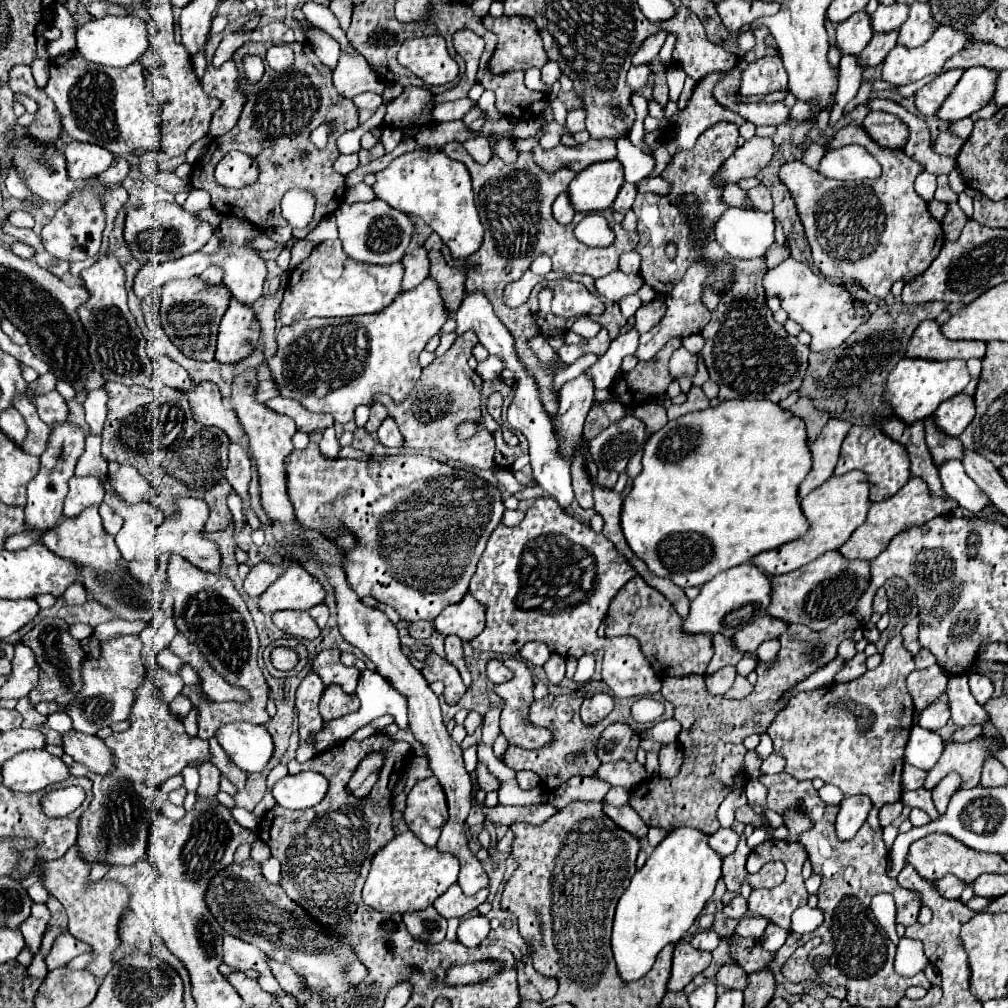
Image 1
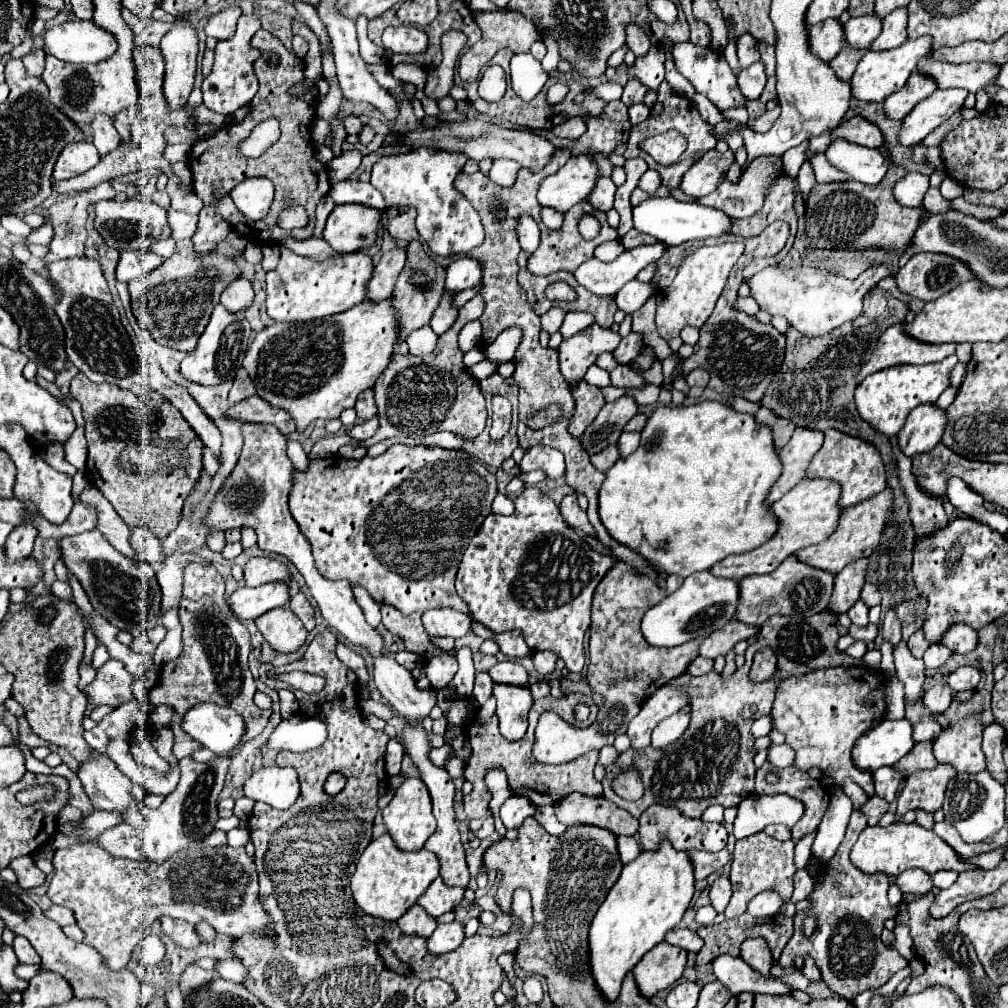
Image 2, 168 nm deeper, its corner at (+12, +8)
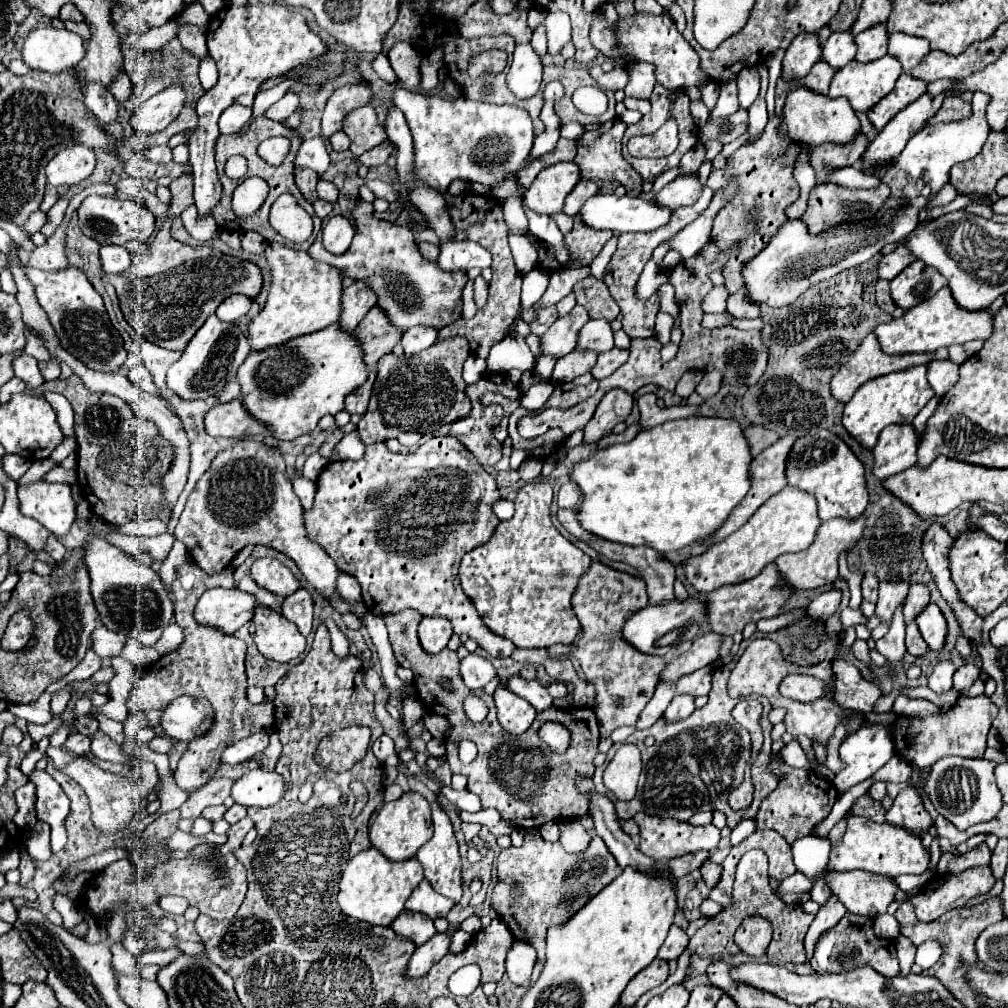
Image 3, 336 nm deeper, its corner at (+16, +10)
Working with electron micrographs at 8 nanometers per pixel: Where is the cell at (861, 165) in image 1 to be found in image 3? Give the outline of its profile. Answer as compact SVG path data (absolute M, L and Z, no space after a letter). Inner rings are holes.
M976 92L972 100L972 114L968 118L950 122L950 124L936 124L936 126L928 124L924 130L920 130L914 138L908 140L904 152L900 154L894 166L906 170L914 180L918 178L924 180L924 184L930 186L932 198L934 198L940 192L940 188L948 182L950 168L958 162L972 160L982 150L990 134L990 126L986 120L986 106L988 106L988 96L982 92Z

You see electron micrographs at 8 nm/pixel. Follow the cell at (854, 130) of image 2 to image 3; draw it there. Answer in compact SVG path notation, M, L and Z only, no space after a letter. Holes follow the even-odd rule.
M860 134L852 144L846 144L846 146L822 144L812 148L810 166L816 172L816 186L828 182L828 170L854 166L866 148L868 148L868 140L864 134Z

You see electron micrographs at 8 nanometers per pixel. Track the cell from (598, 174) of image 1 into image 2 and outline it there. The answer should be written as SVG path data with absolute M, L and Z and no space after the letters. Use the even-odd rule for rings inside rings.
M572 156L556 174L542 180L538 202L558 212L568 212L592 194L596 180L598 162L592 160L592 156Z

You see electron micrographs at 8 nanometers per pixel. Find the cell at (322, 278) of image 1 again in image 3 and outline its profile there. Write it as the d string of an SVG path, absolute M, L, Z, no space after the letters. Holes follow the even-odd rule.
M284 244L266 246L268 264L272 268L274 282L270 286L268 302L262 312L248 324L248 340L252 350L266 350L280 346L292 338L324 330L326 326L338 322L340 316L340 296L342 296L342 274L330 264L316 262L308 252L292 250Z

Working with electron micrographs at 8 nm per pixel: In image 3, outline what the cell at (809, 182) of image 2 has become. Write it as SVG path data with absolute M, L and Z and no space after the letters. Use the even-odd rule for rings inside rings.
M922 196L912 200L902 200L898 202L898 208L874 216L870 220L870 228L864 228L864 234L862 230L858 230L858 232L844 232L840 236L832 236L832 246L826 244L822 236L812 236L802 220L784 222L784 226L772 236L768 246L760 254L756 254L756 258L752 258L742 266L742 278L744 278L748 302L760 302L772 308L790 306L808 288L830 280L842 270L864 264L874 254L878 254L886 244L894 244L900 238L908 236L916 228L918 212L924 206L926 206L926 198Z

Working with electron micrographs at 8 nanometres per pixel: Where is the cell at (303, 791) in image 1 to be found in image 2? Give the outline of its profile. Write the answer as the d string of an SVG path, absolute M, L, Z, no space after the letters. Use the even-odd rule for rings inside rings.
M290 766L262 768L246 780L244 794L252 800L260 800L260 802L270 804L272 808L286 810L294 804L294 800L300 794L298 772Z

